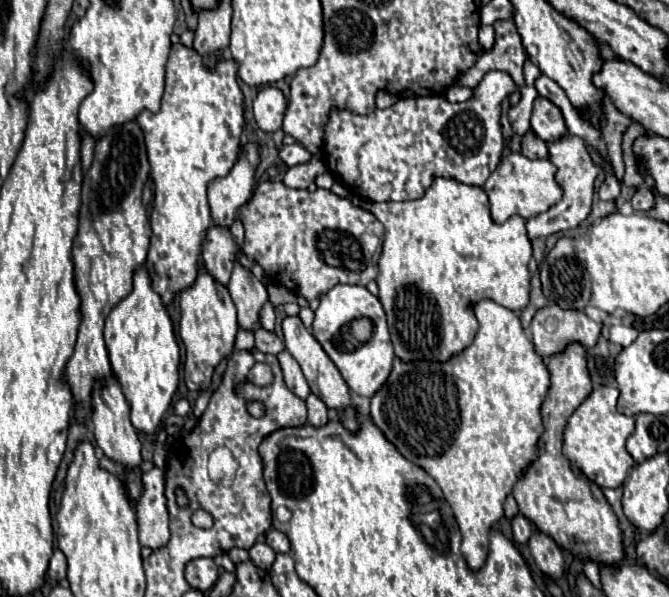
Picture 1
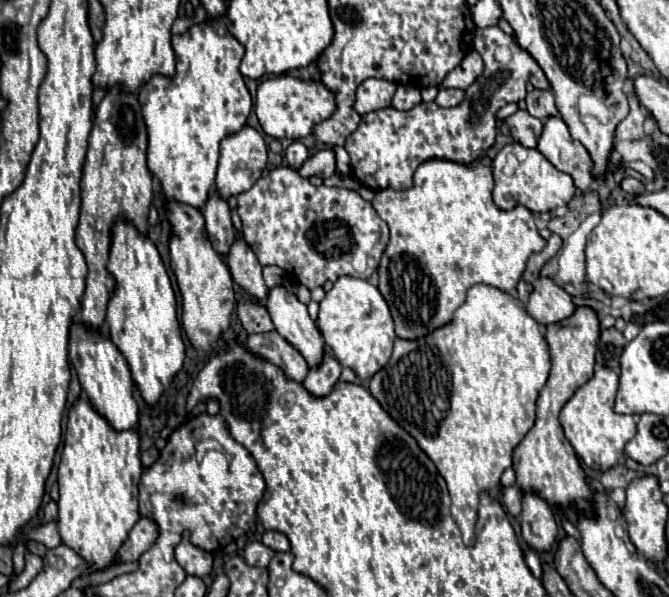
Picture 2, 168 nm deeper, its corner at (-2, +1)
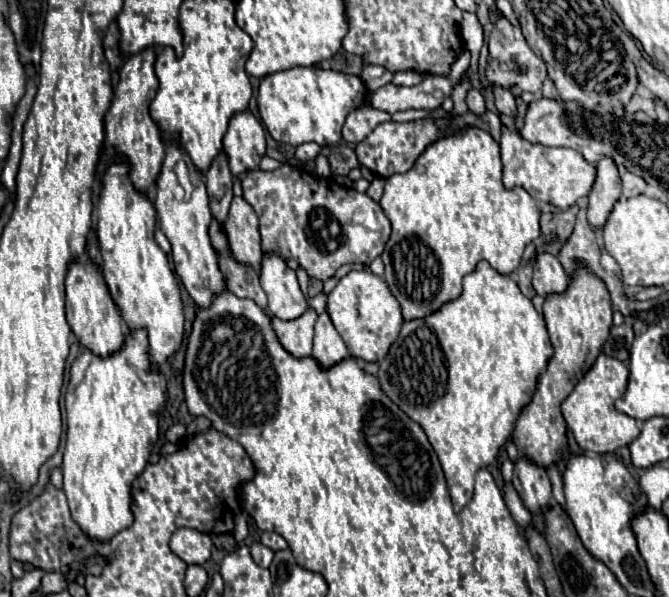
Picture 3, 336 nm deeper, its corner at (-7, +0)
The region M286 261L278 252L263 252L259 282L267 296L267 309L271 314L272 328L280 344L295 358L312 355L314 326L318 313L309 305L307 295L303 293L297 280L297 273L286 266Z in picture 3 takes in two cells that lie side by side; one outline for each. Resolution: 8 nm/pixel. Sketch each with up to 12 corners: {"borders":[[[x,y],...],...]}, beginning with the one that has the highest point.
{"borders":[[[263,252],[259,282],[266,311],[294,320],[309,302],[297,273]],[[318,313],[271,317],[280,344],[295,358],[312,355]]]}

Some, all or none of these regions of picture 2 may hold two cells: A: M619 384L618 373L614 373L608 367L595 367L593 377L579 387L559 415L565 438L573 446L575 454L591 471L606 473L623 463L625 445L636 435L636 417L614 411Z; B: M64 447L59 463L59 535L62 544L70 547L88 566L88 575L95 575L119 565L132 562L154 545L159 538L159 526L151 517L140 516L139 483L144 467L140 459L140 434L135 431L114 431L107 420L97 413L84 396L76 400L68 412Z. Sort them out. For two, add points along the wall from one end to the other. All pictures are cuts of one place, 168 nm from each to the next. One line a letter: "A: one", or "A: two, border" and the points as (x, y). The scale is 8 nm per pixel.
A: one
B: two, border (140, 516), (128, 531), (126, 541), (118, 551), (120, 561)

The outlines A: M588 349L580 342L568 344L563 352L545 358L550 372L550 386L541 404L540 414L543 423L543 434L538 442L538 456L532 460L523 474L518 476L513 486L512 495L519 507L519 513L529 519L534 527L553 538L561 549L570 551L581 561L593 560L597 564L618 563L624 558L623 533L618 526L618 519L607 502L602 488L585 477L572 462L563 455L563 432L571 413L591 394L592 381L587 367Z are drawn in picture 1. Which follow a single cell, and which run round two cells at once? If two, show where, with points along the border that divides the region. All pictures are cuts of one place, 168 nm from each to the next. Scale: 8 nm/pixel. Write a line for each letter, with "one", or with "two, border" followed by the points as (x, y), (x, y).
A: one

